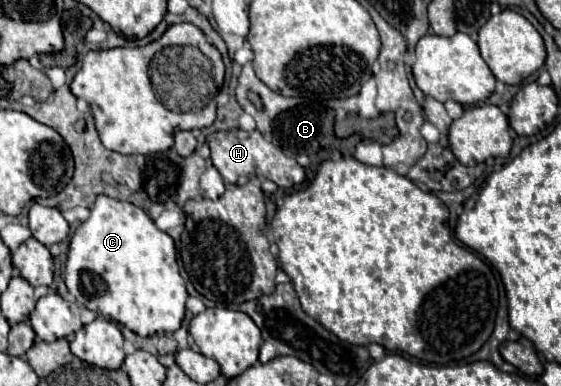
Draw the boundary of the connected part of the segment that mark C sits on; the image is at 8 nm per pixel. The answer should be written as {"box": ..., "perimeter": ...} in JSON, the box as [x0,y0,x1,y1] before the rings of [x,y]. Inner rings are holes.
{"box":[64,195,188,337],"perimeter":[[[106,195],[96,197],[90,217],[76,229],[70,241],[64,281],[68,291],[76,297],[80,305],[116,319],[142,337],[152,337],[160,331],[174,333],[182,325],[188,291],[178,269],[174,239],[168,233],[160,231],[148,217],[148,213],[144,213],[144,209],[128,201],[118,201]]]}

